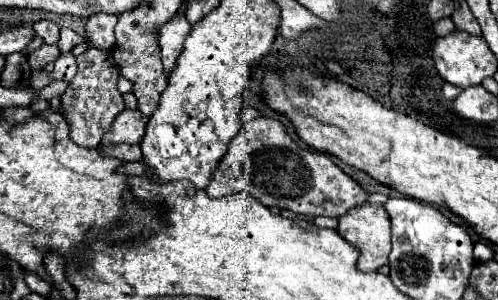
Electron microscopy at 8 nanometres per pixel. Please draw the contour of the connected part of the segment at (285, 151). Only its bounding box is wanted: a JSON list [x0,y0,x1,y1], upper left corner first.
[206,116,368,218]

